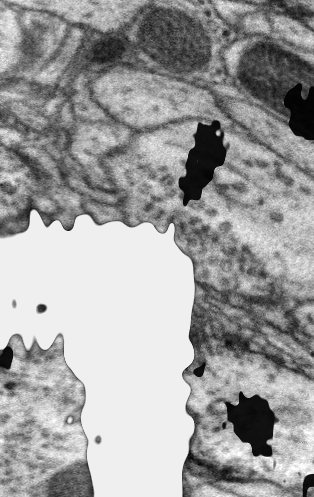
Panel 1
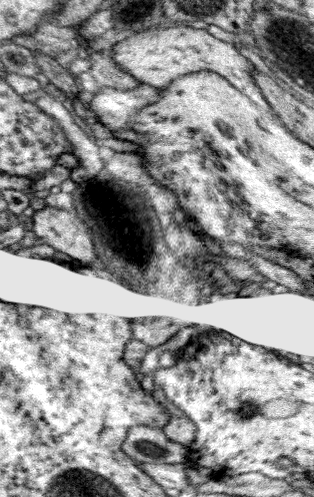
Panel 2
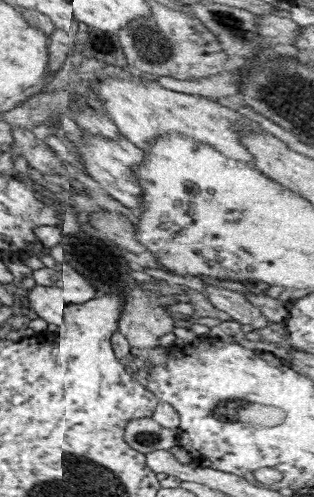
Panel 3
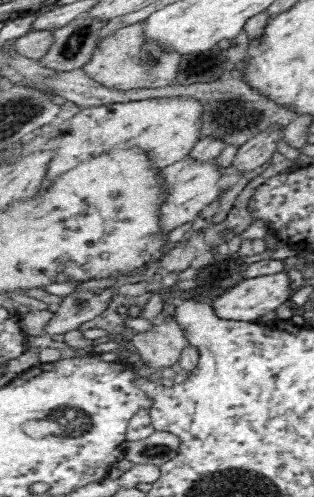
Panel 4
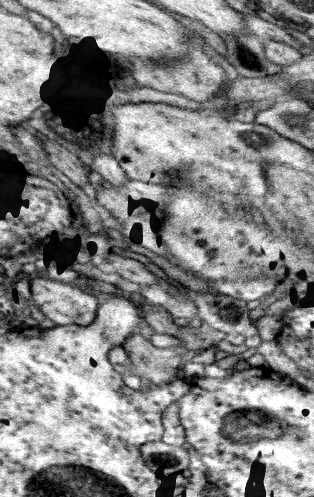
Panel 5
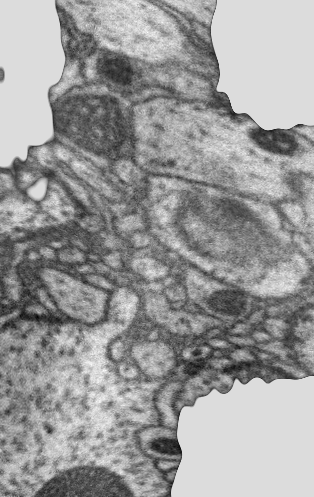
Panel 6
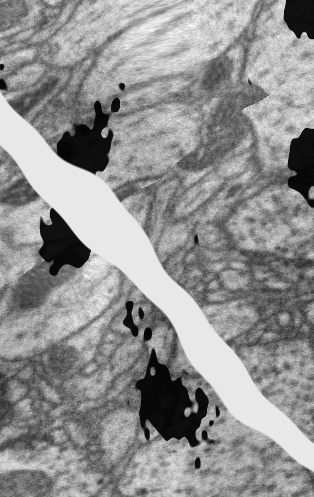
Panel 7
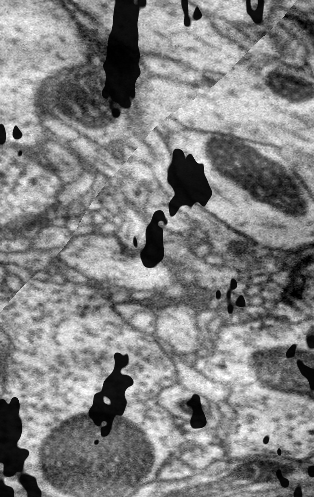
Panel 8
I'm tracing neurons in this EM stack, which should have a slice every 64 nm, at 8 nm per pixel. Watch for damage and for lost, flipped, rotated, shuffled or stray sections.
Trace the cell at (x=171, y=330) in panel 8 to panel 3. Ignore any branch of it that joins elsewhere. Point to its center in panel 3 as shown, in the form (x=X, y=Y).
(x=142, y=318)

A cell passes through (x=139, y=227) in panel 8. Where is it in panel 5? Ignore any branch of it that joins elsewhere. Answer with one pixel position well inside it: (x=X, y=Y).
(x=55, y=462)

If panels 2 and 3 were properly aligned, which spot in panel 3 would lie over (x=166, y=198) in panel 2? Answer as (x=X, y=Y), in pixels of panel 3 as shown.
(x=142, y=257)

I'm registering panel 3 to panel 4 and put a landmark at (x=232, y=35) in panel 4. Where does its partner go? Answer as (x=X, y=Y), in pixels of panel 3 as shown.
(x=80, y=18)

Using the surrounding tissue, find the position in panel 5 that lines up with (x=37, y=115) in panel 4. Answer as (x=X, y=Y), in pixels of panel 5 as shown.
(x=270, y=118)

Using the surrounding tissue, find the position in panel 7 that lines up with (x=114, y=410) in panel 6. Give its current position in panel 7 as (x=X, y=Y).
(x=162, y=471)

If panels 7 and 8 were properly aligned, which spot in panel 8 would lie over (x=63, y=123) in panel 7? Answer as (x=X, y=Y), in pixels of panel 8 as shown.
(x=266, y=51)

